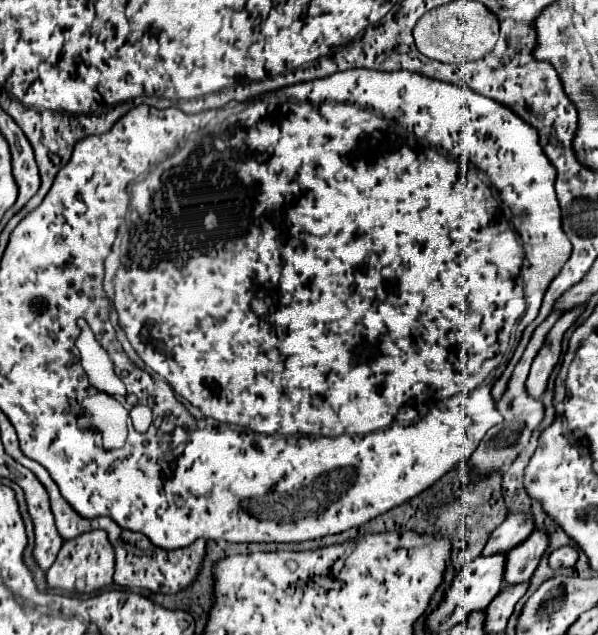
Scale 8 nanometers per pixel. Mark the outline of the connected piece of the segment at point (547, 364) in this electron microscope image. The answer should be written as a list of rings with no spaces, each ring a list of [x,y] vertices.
[[[576,307],[576,309],[566,311],[566,313],[554,323],[554,327],[548,331],[546,341],[544,341],[544,345],[540,347],[538,355],[534,357],[532,367],[530,367],[530,373],[528,373],[528,379],[526,379],[528,395],[540,399],[542,393],[546,391],[548,377],[550,377],[554,365],[556,365],[558,359],[560,359],[562,335],[564,335],[564,331],[576,321],[576,317],[578,317],[580,313],[582,313],[582,307]]]

